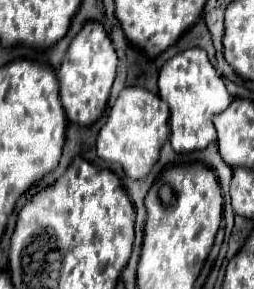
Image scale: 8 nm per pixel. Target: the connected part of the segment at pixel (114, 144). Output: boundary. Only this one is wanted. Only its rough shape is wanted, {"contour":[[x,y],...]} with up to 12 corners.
{"contour":[[124,88],[96,150],[132,180],[168,140],[168,104]]}

